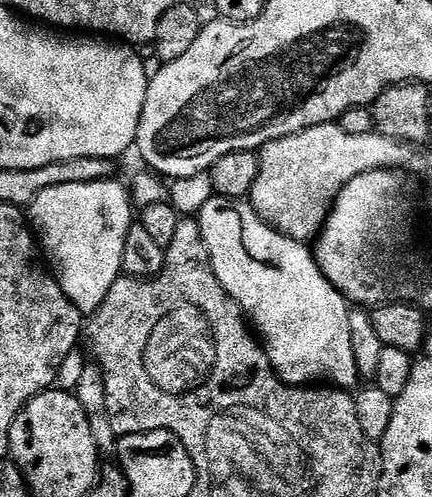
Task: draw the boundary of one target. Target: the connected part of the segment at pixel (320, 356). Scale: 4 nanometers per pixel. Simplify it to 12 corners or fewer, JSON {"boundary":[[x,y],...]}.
{"boundary":[[249,201],[196,215],[288,386],[360,382],[351,307]]}

